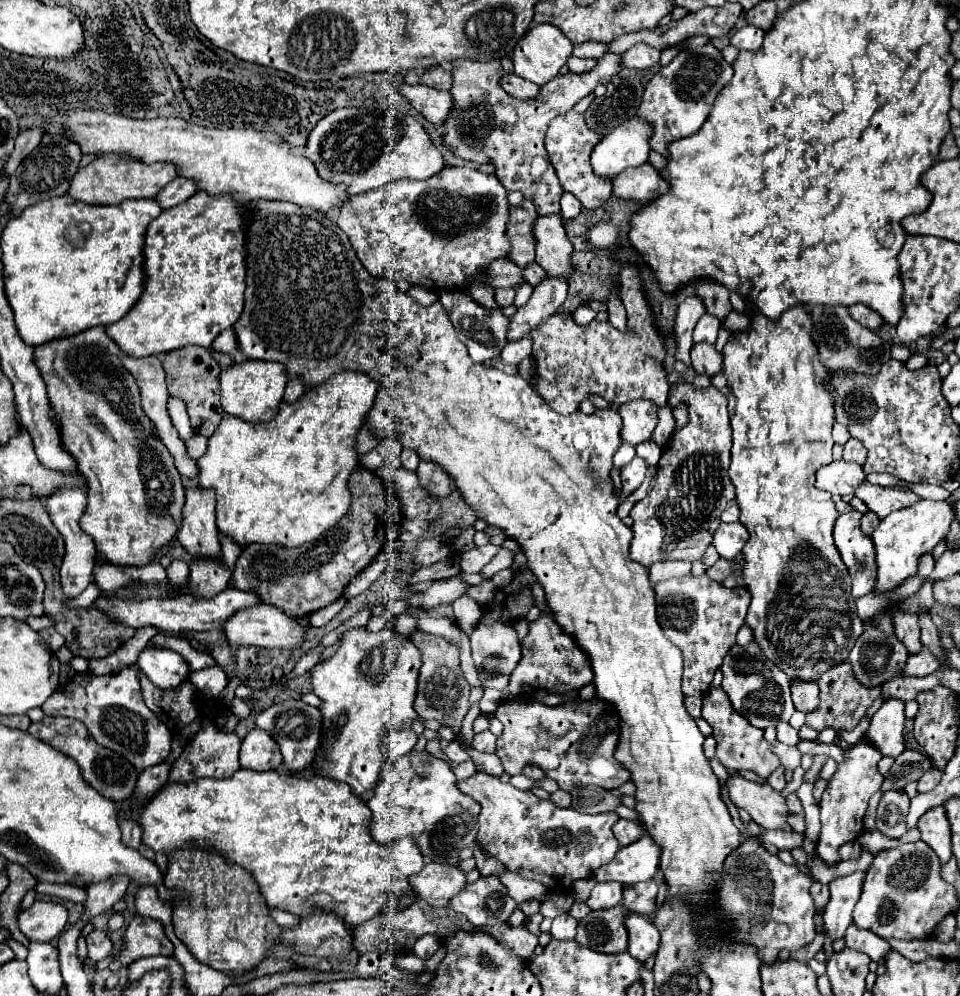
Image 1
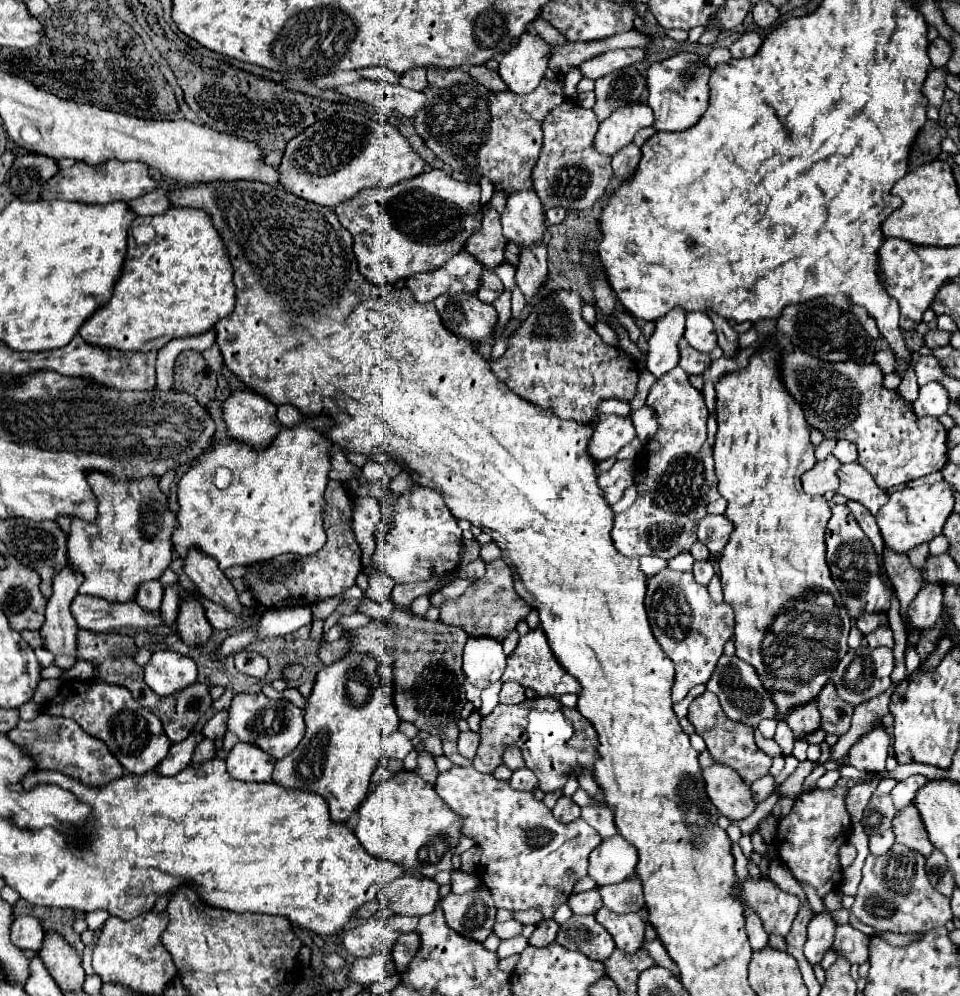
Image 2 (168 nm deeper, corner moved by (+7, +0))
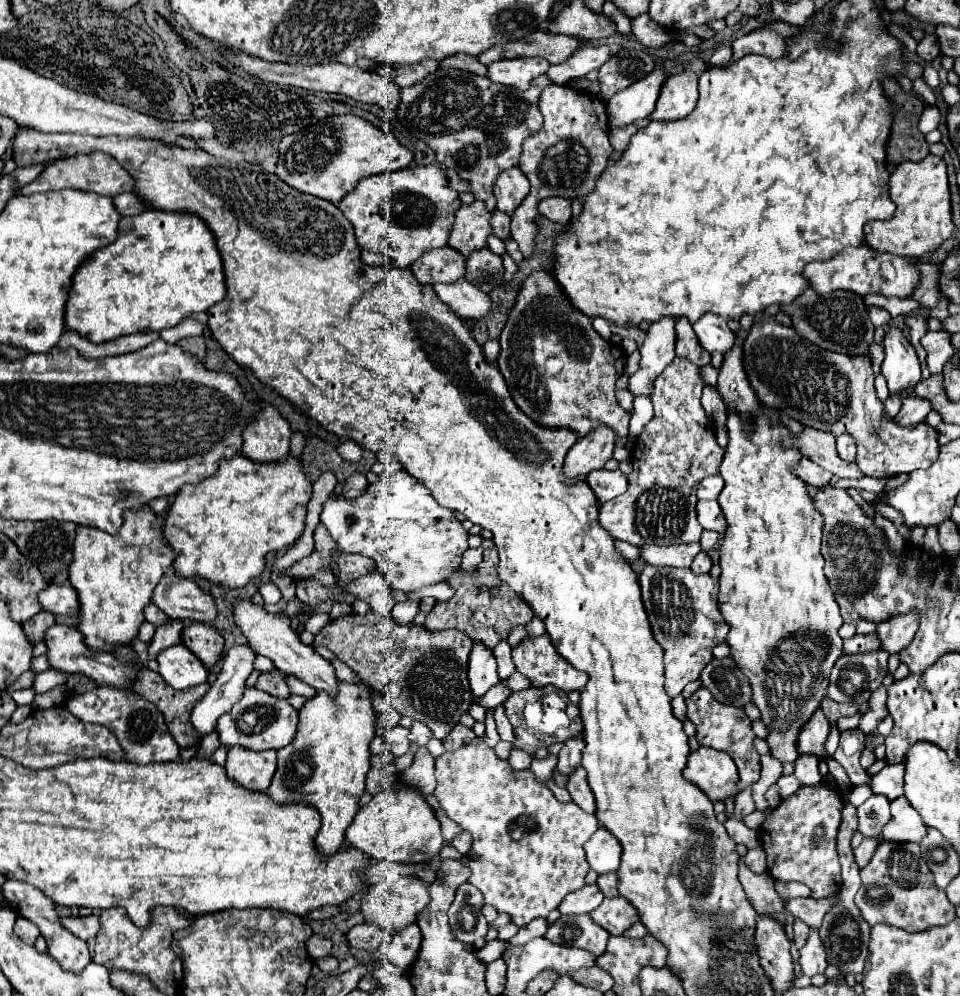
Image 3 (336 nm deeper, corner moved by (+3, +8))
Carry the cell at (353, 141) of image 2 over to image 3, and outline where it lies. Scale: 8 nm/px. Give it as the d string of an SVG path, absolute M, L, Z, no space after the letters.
M336 115L336 117L326 117L322 123L316 123L298 133L286 135L280 143L276 175L282 181L286 181L290 187L294 187L296 191L302 191L302 193L308 193L308 195L314 195L320 199L328 199L330 203L338 205L340 199L344 195L348 195L360 179L376 175L376 173L390 173L390 171L406 169L406 167L410 167L412 161L414 161L414 153L410 149L400 145L392 135L380 131L366 119L356 117L356 115Z

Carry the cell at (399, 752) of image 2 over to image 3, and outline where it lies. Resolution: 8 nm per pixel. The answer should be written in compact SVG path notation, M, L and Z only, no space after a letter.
M394 727L394 729L390 729L390 731L384 733L384 741L386 741L390 753L392 753L394 757L400 757L400 755L404 755L404 753L408 751L408 747L410 747L408 729L404 729L404 727Z

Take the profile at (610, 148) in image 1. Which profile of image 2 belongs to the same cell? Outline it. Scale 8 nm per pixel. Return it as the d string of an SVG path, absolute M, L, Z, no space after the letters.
M646 101L628 103L626 107L620 107L600 123L600 129L596 133L594 145L604 155L614 155L618 149L632 143L634 133L638 129L652 125L652 111Z

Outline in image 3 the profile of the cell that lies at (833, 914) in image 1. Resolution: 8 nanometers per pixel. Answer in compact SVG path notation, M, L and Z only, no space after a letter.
M810 929L810 937L806 945L800 949L800 965L802 965L802 973L808 977L814 977L816 973L824 973L828 963L818 929Z

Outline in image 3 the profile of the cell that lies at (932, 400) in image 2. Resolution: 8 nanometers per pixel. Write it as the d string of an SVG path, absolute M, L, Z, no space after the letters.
M908 397L904 399L904 405L900 409L900 413L896 415L898 421L902 423L920 423L922 419L926 419L926 415L932 411L932 403L928 399L920 399L920 397Z

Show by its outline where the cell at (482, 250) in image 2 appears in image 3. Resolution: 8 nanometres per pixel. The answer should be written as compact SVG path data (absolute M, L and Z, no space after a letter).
M482 201L462 205L456 215L454 231L450 235L450 247L460 251L464 257L472 255L478 249L488 247L486 241L490 235L494 235L490 219L492 213L484 207Z

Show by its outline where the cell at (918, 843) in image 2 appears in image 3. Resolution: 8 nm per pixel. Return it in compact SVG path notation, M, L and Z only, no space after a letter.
M906 797L894 799L890 805L890 811L892 811L892 819L882 829L884 841L890 839L896 843L902 843L902 841L920 843L924 839L926 825L922 823L922 817L918 815L918 811L910 805Z

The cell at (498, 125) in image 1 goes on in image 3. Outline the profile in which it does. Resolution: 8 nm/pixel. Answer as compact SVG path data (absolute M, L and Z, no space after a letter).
M438 69L426 75L416 85L402 89L402 103L398 105L398 119L414 137L426 141L432 147L432 151L436 153L436 159L444 167L452 167L462 179L468 179L472 185L470 191L476 195L476 199L482 199L486 203L486 209L494 211L496 209L494 183L502 171L518 167L524 139L536 135L542 129L542 113L538 109L538 99L540 99L540 93L550 85L552 85L550 77L540 75L538 79L534 79L528 91L518 91L514 87L492 83L488 77L480 77L468 71L458 71L452 77L450 71Z

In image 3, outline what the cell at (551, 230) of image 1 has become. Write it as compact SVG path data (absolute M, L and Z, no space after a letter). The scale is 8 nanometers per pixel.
M518 167L508 169L498 177L496 187L494 187L494 195L498 199L496 209L512 217L528 193L530 193L530 183L526 175Z

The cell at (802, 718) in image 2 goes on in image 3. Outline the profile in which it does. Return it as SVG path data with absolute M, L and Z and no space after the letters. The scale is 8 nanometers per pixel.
M820 709L814 711L814 715L806 721L806 725L800 729L798 735L798 751L800 753L814 753L818 757L824 757L824 741L830 733L830 723L824 717Z

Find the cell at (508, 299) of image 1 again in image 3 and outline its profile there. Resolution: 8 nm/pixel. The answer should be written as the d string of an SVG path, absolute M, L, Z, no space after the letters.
M490 249L474 251L474 255L466 259L466 279L482 293L490 293L504 281L502 257L494 255Z

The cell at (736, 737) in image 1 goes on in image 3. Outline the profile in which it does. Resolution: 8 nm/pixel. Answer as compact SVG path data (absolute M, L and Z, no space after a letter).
M704 687L692 693L692 697L686 699L686 705L688 705L688 719L696 725L698 743L704 747L712 747L716 751L724 751L736 761L740 773L738 781L740 789L746 789L748 785L756 783L760 779L760 753L754 749L756 735L752 731L752 721L746 717L744 709L716 701Z

